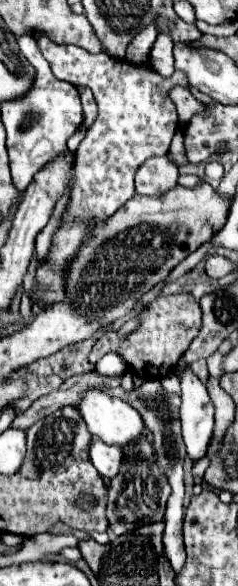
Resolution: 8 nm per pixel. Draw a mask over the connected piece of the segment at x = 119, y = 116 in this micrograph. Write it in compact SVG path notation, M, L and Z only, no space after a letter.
M40 38L38 46L58 80L70 82L72 86L88 86L98 102L98 118L76 150L70 208L54 234L48 260L36 268L32 282L30 296L46 306L64 300L66 262L78 252L86 228L102 224L134 196L134 174L146 158L168 154L170 140L178 128L178 116L168 92L172 86L188 86L188 82L180 72L174 72L172 78L162 78L152 68L114 60L108 54L90 54L72 44L50 42L50 38Z

